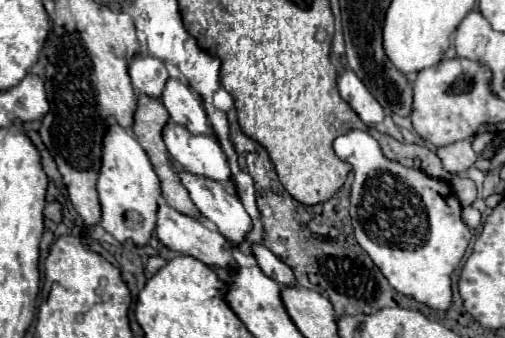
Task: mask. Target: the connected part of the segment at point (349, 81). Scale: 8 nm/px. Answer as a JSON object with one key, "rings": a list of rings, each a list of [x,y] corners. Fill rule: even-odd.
{"rings":[[[344,69],[338,77],[338,89],[342,91],[342,99],[358,113],[358,117],[366,125],[376,125],[384,119],[382,105],[372,97],[372,93],[350,69]]]}

